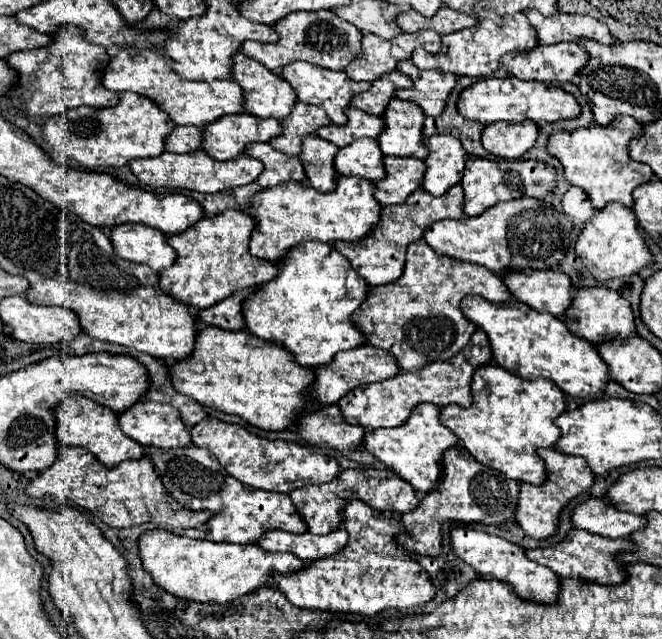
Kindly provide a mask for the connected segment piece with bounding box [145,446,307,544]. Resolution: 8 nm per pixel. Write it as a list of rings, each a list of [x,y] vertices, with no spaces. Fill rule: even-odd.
[[[155,446],[145,448],[145,456],[155,466],[157,476],[161,478],[165,490],[189,510],[209,510],[213,518],[207,522],[207,534],[213,542],[235,542],[235,544],[253,544],[265,530],[285,530],[293,534],[303,534],[305,522],[297,514],[289,494],[253,490],[247,484],[235,480],[227,470],[217,462],[217,458],[203,448],[171,448],[161,450]]]

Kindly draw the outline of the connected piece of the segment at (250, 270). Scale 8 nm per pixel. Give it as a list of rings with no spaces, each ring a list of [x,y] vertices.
[[[225,210],[217,216],[201,218],[181,234],[169,234],[167,242],[177,252],[175,262],[159,272],[159,288],[181,304],[205,310],[235,290],[261,286],[277,276],[277,268],[265,260],[249,256],[249,236],[253,218],[247,212]]]

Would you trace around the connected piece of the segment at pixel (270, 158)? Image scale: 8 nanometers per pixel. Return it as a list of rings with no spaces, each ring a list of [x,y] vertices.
[[[267,142],[265,144],[249,144],[245,148],[245,154],[249,154],[251,158],[257,158],[265,166],[263,172],[259,174],[261,188],[273,188],[273,186],[289,182],[289,180],[301,182],[305,178],[301,160],[297,156],[281,154]]]

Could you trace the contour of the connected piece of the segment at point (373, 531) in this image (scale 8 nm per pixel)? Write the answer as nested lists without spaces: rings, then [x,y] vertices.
[[[351,500],[341,510],[341,526],[349,532],[347,544],[333,556],[307,562],[297,572],[273,574],[273,582],[297,608],[333,610],[345,614],[375,616],[385,610],[409,612],[433,598],[435,588],[425,570],[395,544],[401,526],[361,500]]]

